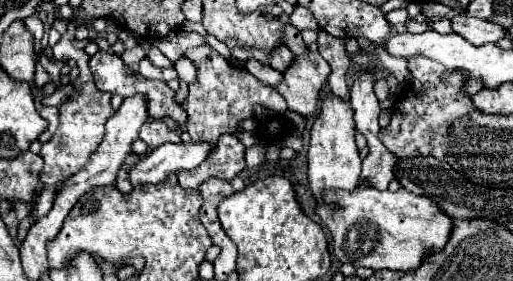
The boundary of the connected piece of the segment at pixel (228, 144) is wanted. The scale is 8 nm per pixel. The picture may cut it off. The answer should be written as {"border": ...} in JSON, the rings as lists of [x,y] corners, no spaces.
{"border":[[[222,134],[216,142],[216,148],[210,152],[210,156],[200,166],[188,172],[178,170],[176,176],[182,188],[198,190],[198,184],[202,184],[204,180],[212,176],[230,180],[238,176],[238,172],[244,168],[240,167],[240,142],[232,134]]]}

